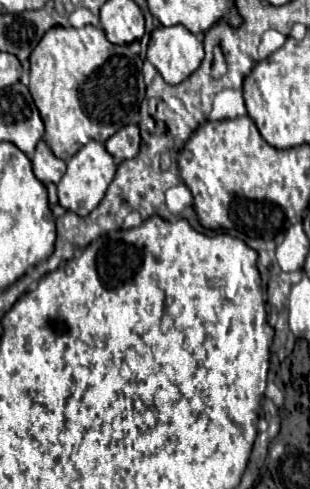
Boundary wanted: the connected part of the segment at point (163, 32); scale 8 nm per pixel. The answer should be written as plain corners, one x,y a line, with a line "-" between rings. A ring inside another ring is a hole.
181,24
157,28
151,34
147,60
167,84
179,84
193,74
203,60
203,44

